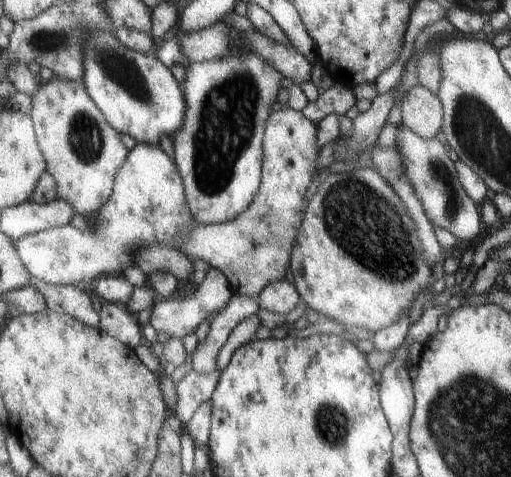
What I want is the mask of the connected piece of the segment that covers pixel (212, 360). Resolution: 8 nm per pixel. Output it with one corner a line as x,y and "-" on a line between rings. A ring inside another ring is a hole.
235,294
226,308
213,318
205,339
198,342
193,353
193,370
201,375
216,372
220,351
228,342
230,334
243,320
259,310
257,298

